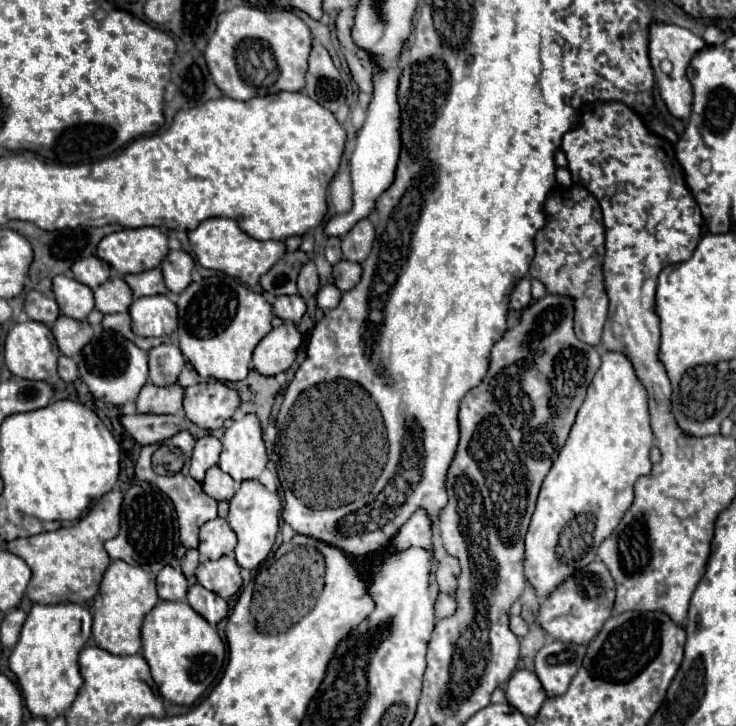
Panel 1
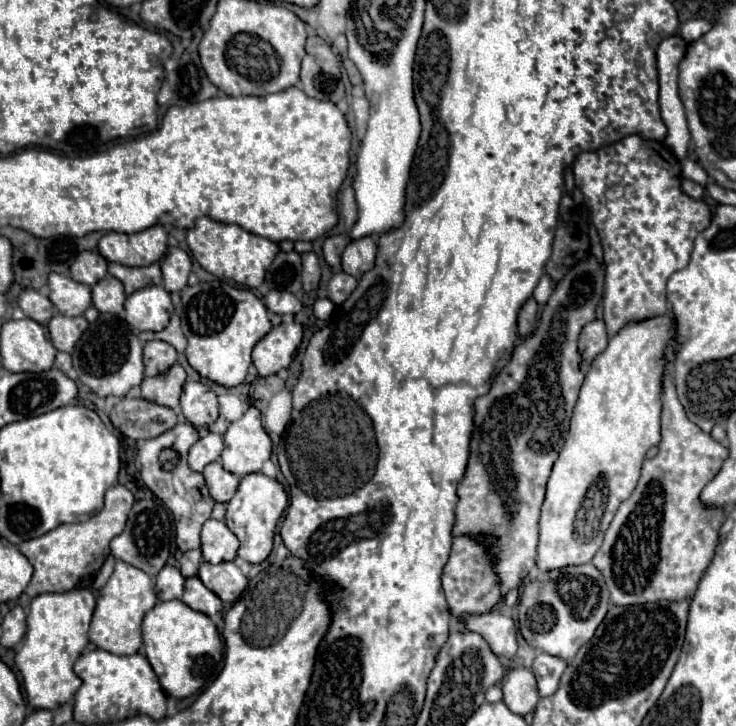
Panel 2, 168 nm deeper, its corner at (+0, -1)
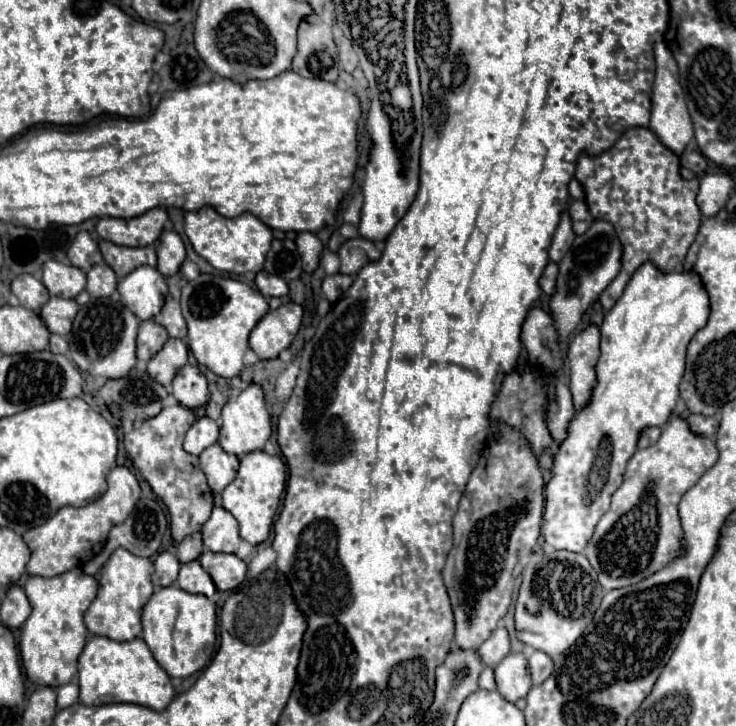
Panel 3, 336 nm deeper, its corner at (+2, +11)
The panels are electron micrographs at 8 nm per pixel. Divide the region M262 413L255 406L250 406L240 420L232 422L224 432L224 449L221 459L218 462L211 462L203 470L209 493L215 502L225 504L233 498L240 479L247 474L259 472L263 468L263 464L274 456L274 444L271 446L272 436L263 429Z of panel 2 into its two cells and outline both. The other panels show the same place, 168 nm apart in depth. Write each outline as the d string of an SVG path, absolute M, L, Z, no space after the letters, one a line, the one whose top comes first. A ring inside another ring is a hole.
M250 406L242 418L230 423L224 432L220 463L240 479L247 474L261 473L263 464L274 456L273 438L263 429L262 415L255 406Z
M220 461L211 462L202 473L213 500L225 505L229 503L239 486L239 476L225 470Z

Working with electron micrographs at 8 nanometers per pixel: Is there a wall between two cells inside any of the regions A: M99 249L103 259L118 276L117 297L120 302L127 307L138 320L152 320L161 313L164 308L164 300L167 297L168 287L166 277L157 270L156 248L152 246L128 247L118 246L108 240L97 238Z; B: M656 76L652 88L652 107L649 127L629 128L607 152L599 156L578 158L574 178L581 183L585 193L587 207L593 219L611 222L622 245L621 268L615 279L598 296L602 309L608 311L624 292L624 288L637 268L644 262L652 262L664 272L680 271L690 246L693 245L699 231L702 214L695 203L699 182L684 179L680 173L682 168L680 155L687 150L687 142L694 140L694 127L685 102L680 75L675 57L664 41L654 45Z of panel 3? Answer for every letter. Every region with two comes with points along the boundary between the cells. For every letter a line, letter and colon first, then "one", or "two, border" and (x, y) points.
A: two, border (155, 267), (145, 263), (118, 278)
B: two, border (649, 127), (662, 143), (679, 155)

